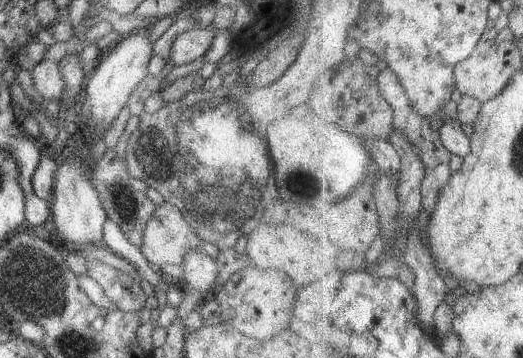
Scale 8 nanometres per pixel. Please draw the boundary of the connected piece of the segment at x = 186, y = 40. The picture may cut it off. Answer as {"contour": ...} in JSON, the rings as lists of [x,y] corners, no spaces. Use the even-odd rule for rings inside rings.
{"contour":[[[209,28],[192,29],[180,34],[173,42],[168,62],[173,66],[194,62],[209,51],[215,36],[215,32]]]}

